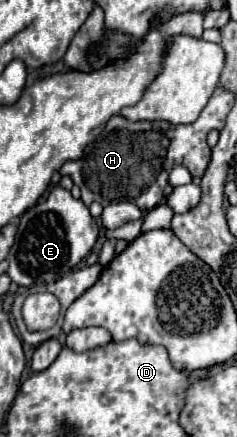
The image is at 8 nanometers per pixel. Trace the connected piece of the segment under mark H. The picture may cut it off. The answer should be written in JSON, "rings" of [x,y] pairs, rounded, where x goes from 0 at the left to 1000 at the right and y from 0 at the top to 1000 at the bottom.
{"rings":[[[464,300],[414,314],[329,368],[287,368],[253,396],[304,405],[304,414],[346,432],[346,460],[363,469],[414,460],[447,474],[498,460],[574,460],[675,400],[709,332],[709,314],[667,300]]]}

